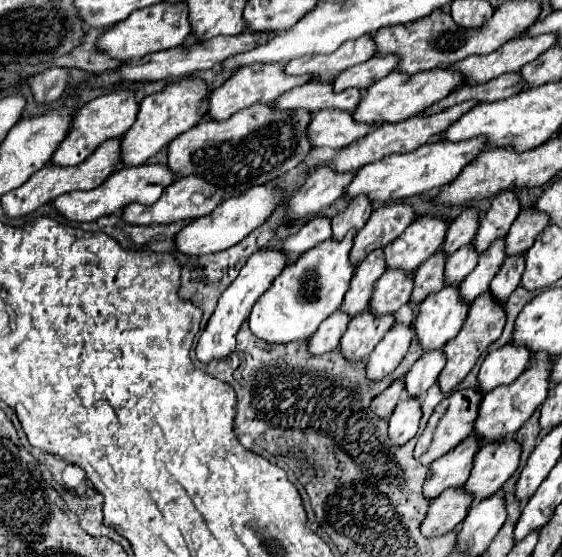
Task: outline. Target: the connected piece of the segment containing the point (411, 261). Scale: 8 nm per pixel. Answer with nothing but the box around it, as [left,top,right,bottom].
[385,216,447,272]

